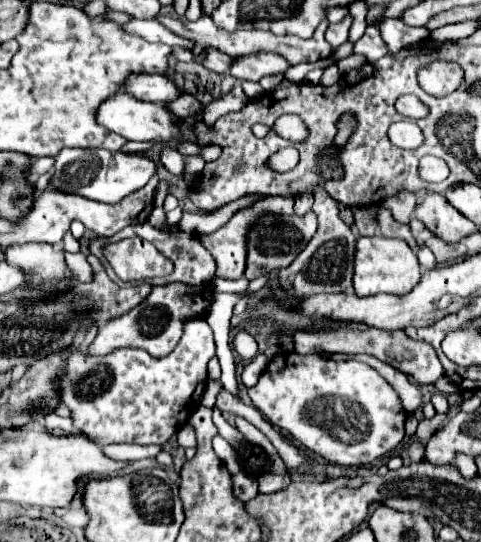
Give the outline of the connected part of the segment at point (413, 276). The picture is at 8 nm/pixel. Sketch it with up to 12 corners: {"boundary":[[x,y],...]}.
{"boundary":[[358,238],[354,288],[406,296],[420,280],[404,240]]}

